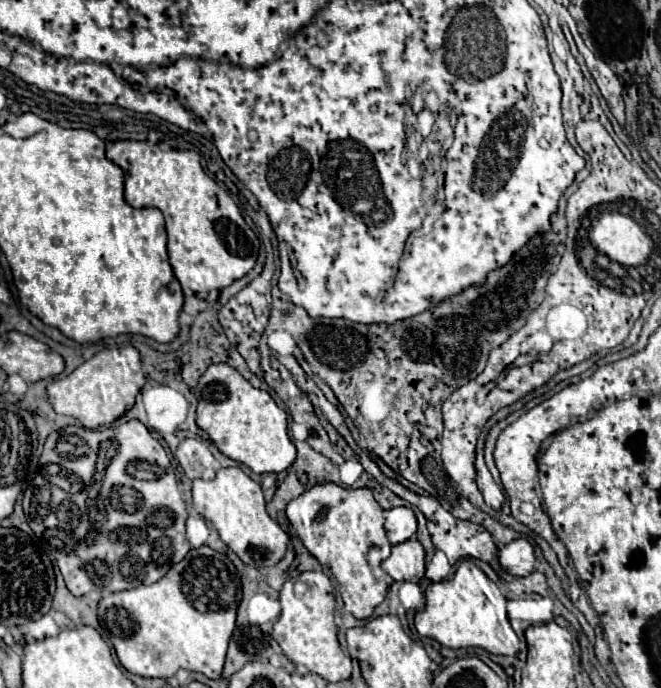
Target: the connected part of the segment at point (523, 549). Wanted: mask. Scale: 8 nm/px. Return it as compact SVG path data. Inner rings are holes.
M517 539L499 549L499 561L509 575L525 577L535 571L537 557L533 545L527 539Z

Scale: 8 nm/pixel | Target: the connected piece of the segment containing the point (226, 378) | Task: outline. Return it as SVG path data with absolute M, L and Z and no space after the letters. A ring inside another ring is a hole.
M227 363L211 365L197 385L197 425L211 437L217 449L247 465L255 475L281 473L295 461L295 445L287 433L287 413L277 407L267 391L255 389Z

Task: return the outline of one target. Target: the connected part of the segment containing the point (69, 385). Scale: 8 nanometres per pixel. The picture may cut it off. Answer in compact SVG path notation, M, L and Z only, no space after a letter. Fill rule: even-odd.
M105 347L95 353L89 361L79 365L65 379L51 381L47 385L49 403L59 415L69 415L81 421L87 429L109 427L113 421L123 417L133 405L135 397L145 385L145 373L141 367L139 351L135 347Z

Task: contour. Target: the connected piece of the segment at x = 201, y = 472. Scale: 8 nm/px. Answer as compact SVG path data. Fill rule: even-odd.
M183 439L175 457L189 479L213 479L219 469L219 463L211 455L209 447L199 439Z

